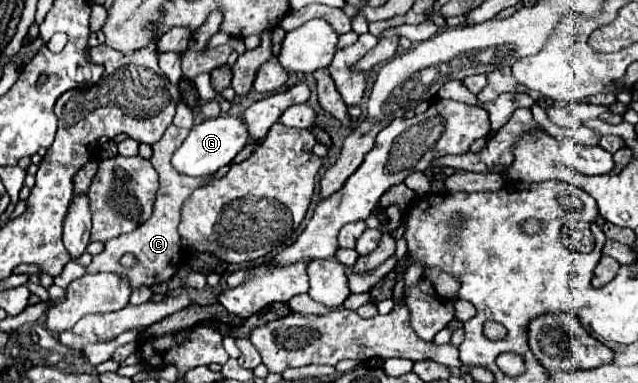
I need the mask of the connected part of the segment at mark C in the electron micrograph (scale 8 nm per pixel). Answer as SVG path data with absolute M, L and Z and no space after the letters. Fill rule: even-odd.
M169 126L163 134L163 138L159 142L153 144L153 156L151 156L151 164L159 174L159 190L157 190L157 200L155 200L155 208L151 218L141 224L137 230L129 232L129 234L119 234L117 238L111 238L109 242L105 242L105 250L97 256L93 256L93 262L87 266L87 272L97 274L97 272L115 272L115 274L125 274L131 288L143 288L143 286L155 286L161 282L169 282L175 272L181 266L181 236L177 232L179 226L179 210L185 202L185 198L199 186L207 184L211 180L209 178L191 178L187 180L183 174L177 174L177 170L173 170L173 166L169 164L169 158L173 154L173 150L177 146L181 146L181 142L187 138L189 130L185 128L177 128L177 126ZM123 254L135 254L139 258L137 266L129 268L121 268L119 258Z

